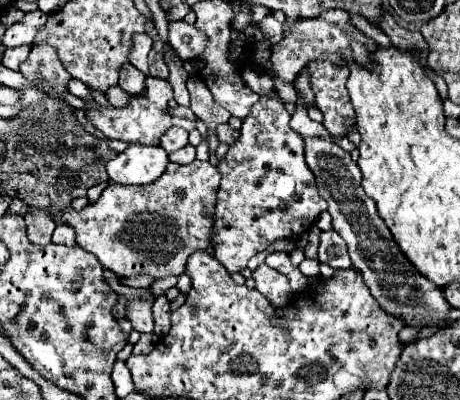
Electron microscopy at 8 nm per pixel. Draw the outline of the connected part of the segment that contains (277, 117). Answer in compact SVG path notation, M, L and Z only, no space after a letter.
M262 97L252 107L252 113L244 119L240 137L230 145L226 157L218 161L218 171L222 175L222 183L218 189L218 201L216 201L216 213L214 213L214 225L212 225L212 237L210 245L214 251L214 257L230 271L240 273L250 257L254 257L258 251L268 249L276 239L296 239L302 233L306 233L312 223L318 219L322 211L326 211L326 201L320 197L316 189L316 181L312 177L312 171L308 169L304 161L304 141L298 133L290 129L290 115L284 109L284 101L278 97Z

